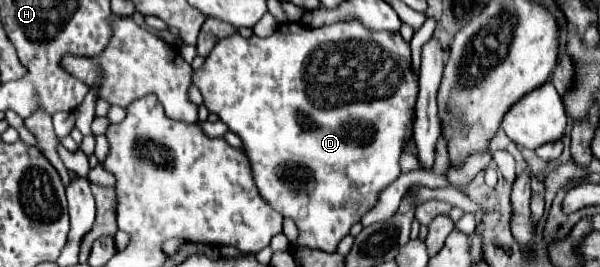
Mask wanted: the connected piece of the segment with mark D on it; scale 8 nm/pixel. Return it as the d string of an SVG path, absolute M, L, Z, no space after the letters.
M356 21L318 29L282 23L264 39L256 35L244 39L234 33L216 43L192 81L202 91L208 111L216 113L242 139L244 151L252 159L260 195L298 225L300 239L296 245L336 251L340 239L376 203L378 193L400 175L398 157L412 135L418 79L410 69L410 45L398 33L370 31Z

